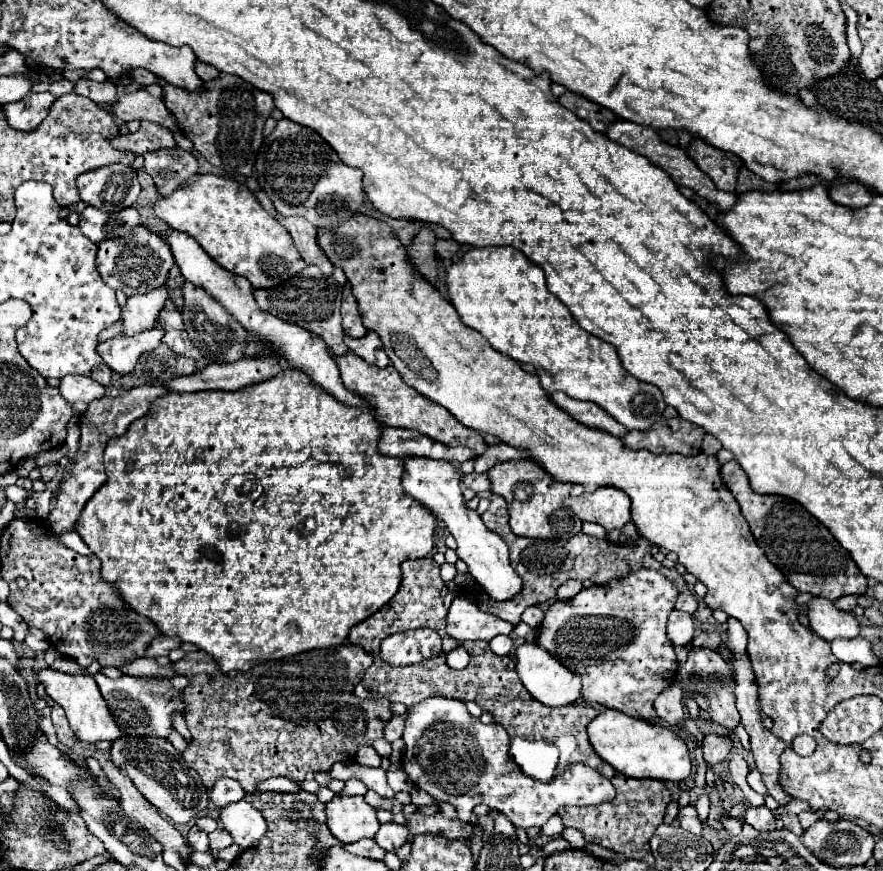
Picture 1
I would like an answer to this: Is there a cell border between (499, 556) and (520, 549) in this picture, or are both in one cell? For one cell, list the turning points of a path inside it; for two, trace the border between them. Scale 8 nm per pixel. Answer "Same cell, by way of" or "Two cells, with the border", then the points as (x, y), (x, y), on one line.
Two cells, with the border (521, 591), (523, 579), (517, 575), (517, 572), (510, 564), (508, 545), (497, 533), (487, 529), (483, 521)

